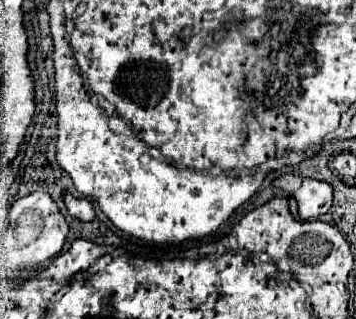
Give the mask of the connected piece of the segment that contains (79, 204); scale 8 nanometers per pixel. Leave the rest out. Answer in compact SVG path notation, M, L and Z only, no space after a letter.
M68 195L64 199L66 207L68 207L68 213L80 221L92 221L94 219L94 207L88 199L82 199L82 197L72 197Z

